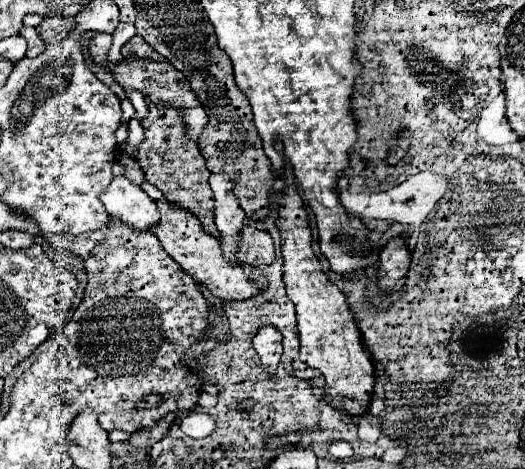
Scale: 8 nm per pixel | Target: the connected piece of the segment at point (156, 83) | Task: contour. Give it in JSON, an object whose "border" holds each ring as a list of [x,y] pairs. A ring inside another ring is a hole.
{"border":[[[94,34],[88,40],[88,54],[90,58],[100,64],[104,70],[108,70],[114,76],[114,82],[118,82],[126,90],[138,90],[148,102],[152,104],[170,104],[176,108],[182,116],[186,138],[188,140],[198,140],[198,136],[204,132],[208,126],[208,116],[204,112],[204,106],[200,104],[198,96],[194,94],[190,82],[182,72],[176,72],[176,68],[168,60],[152,60],[152,58],[140,58],[140,56],[122,56],[120,62],[108,62],[108,50],[112,46],[112,34]]]}

